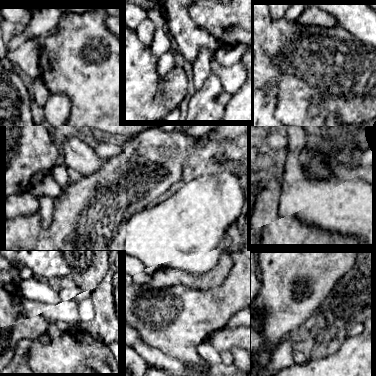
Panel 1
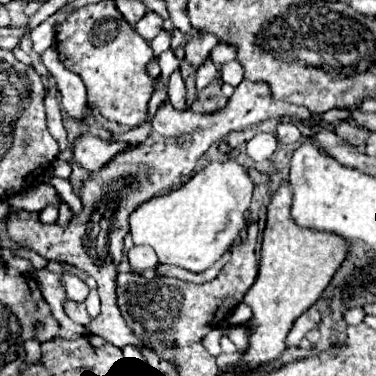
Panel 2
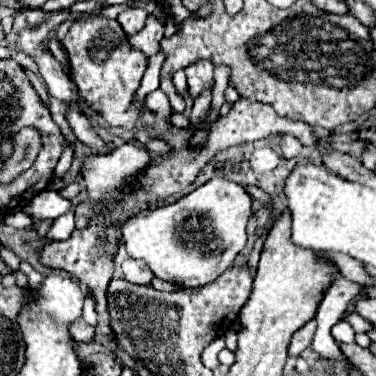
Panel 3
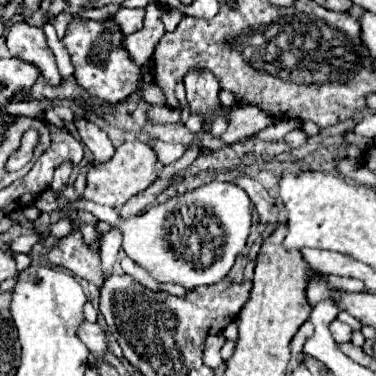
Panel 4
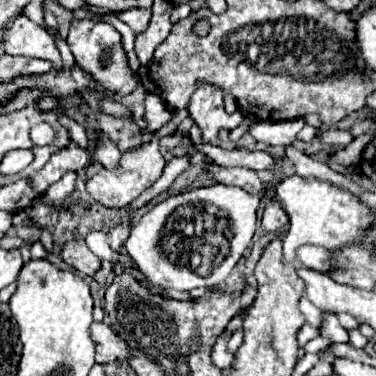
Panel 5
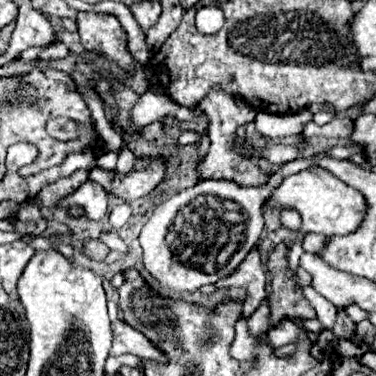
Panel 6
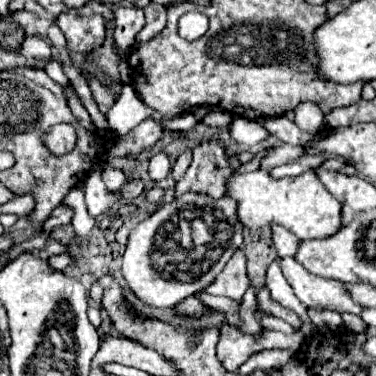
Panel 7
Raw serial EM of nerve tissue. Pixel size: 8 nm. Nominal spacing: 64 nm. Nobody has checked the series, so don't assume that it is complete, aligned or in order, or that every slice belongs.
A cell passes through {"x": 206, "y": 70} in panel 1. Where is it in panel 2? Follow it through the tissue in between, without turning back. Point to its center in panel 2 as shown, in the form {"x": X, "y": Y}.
{"x": 207, "y": 71}

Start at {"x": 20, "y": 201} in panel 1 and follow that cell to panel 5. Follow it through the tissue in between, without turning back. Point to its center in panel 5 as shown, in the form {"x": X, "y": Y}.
{"x": 192, "y": 240}

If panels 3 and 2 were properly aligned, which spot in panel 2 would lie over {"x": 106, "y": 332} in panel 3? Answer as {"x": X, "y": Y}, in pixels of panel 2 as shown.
{"x": 108, "y": 320}

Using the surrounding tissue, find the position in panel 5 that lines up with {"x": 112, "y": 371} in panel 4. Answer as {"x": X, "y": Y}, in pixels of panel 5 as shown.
{"x": 116, "y": 371}

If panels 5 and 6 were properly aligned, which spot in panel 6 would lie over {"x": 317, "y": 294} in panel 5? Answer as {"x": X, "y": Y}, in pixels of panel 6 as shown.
{"x": 329, "y": 286}

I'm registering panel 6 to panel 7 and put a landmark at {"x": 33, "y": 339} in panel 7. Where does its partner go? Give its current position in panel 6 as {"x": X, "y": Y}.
{"x": 50, "y": 332}

